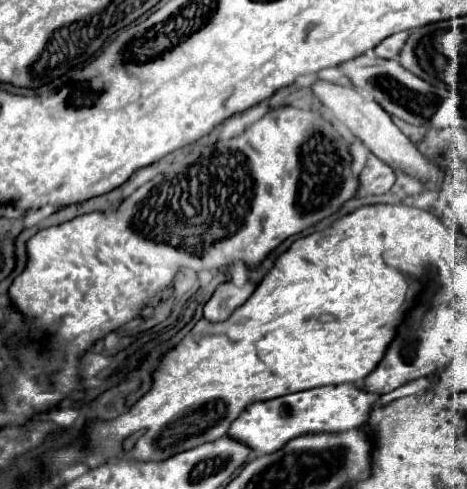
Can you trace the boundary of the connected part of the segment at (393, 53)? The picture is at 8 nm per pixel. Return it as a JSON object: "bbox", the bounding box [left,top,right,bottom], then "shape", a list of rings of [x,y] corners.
{"bbox":[375,31,411,59],"shape":[[[401,31],[401,33],[395,33],[395,35],[387,37],[387,39],[383,39],[375,47],[375,55],[383,57],[383,59],[397,59],[399,51],[405,45],[405,41],[409,39],[409,35],[411,35],[411,31]]]}

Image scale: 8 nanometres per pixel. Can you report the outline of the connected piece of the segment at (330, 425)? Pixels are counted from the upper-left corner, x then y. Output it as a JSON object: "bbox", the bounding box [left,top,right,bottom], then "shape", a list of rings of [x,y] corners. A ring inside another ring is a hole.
{"bbox":[229,383,379,453],"shape":[[[341,383],[341,385],[327,385],[317,389],[307,389],[291,395],[283,395],[271,401],[261,401],[249,405],[231,425],[229,435],[235,439],[243,439],[251,449],[261,453],[279,451],[285,443],[299,435],[309,433],[345,433],[351,429],[361,427],[371,409],[375,407],[379,393],[369,393],[355,383]]]}

